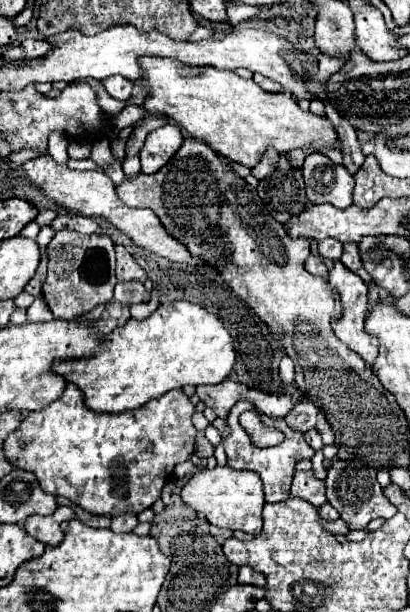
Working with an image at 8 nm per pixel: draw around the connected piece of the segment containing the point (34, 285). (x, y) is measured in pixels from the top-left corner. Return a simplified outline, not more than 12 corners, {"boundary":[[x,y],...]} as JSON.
{"boundary":[[43,255],[34,277],[24,291],[34,297],[42,294],[48,256]]}

